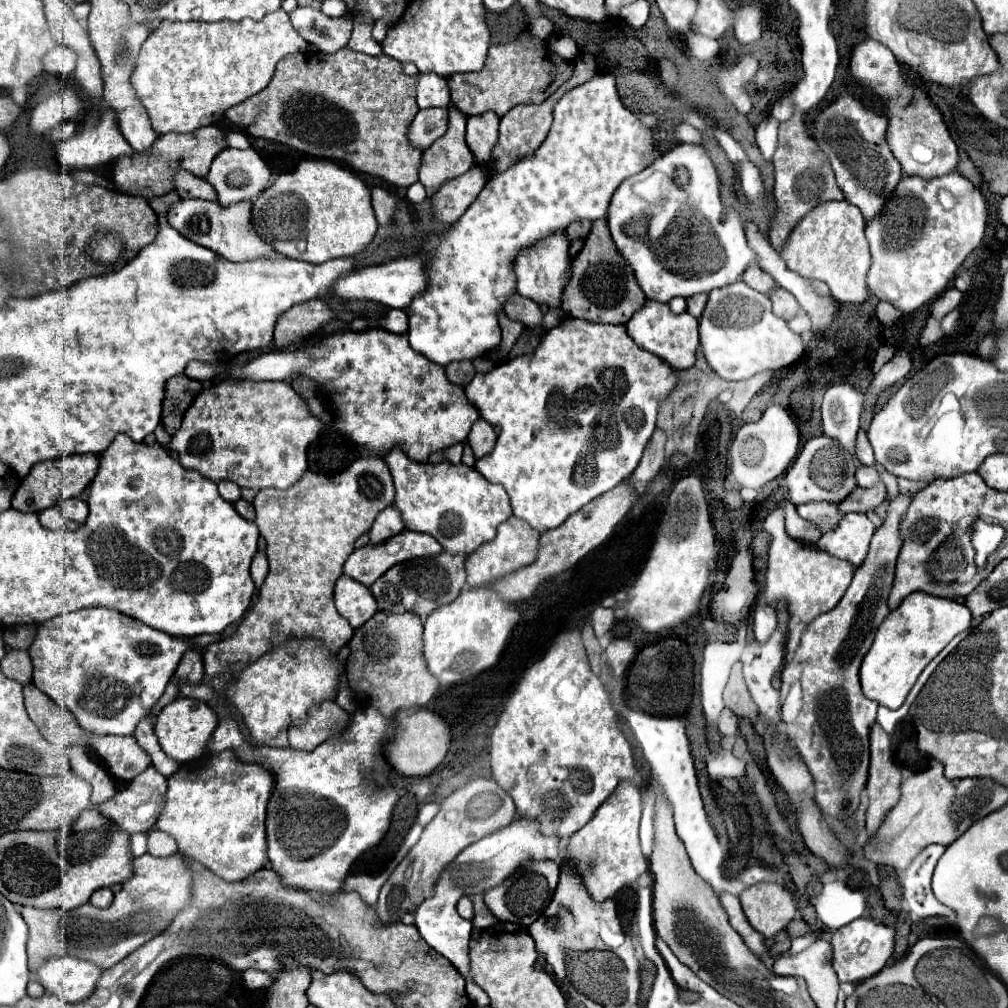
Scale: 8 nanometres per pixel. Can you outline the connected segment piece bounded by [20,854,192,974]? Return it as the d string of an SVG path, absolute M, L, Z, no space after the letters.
M144 854L134 860L132 868L132 878L124 882L124 888L114 896L114 902L104 910L90 902L74 910L38 910L30 906L20 910L30 930L28 964L32 974L42 966L42 962L46 962L46 958L60 954L90 960L106 970L168 928L172 918L192 898L192 872L184 862L184 856L174 854L168 858L156 858Z

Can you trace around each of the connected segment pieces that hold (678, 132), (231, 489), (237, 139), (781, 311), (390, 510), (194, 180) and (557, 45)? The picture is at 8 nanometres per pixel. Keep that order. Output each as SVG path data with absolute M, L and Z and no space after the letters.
M678 124L676 130L674 130L674 138L678 142L690 142L690 144L702 144L702 136L700 136L700 130L696 130L694 126L690 124Z
M226 480L218 482L218 492L220 492L220 496L226 502L232 502L234 504L234 502L240 500L240 488L236 484L232 484L232 482L226 482Z
M228 130L226 132L226 140L228 140L230 148L250 148L248 138L242 132L238 132L238 130Z
M774 288L772 294L768 294L768 296L774 304L774 314L776 316L780 316L784 320L790 320L792 316L796 316L800 312L800 306L798 306L796 298L790 292L786 292L782 288Z
M388 506L374 520L374 526L368 532L370 534L370 542L368 544L380 544L380 542L388 540L390 536L394 536L394 534L398 534L402 530L404 530L404 522L400 518L400 512L394 506Z
M176 170L174 174L174 186L180 198L202 198L202 200L216 200L216 192L212 186L186 170Z
M564 36L564 38L554 38L552 44L550 44L550 48L552 48L558 56L562 56L562 58L566 58L566 60L574 60L576 54L578 54L576 42L574 42L572 38L568 38L568 36Z

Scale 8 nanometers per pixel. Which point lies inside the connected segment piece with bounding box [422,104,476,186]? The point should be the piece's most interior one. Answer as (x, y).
(450, 155)

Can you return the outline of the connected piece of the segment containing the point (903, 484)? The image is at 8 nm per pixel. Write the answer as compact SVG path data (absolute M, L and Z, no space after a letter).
M904 478L898 480L898 487L901 493L916 494L918 491L924 489L926 485L925 482L921 481L912 481Z

